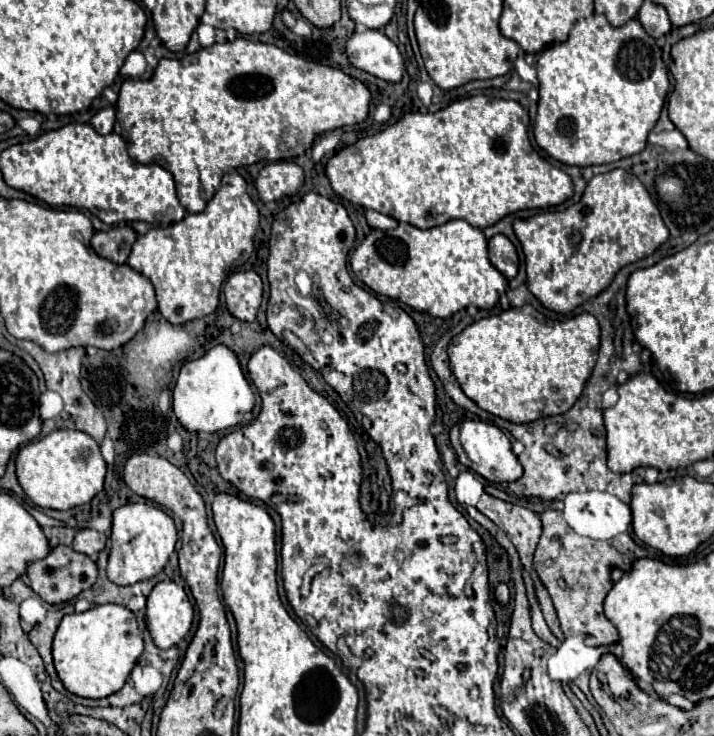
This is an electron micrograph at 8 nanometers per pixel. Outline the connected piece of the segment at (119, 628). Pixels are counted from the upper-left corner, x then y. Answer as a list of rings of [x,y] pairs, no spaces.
[[[94,605],[84,613],[70,613],[58,625],[54,637],[54,667],[64,687],[78,695],[100,699],[122,689],[144,649],[136,615],[122,605]]]

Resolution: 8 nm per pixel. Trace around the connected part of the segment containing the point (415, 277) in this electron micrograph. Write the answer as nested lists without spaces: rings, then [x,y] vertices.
[[[462,219],[440,227],[418,229],[400,223],[392,231],[374,229],[350,257],[354,275],[374,293],[398,299],[432,317],[450,317],[468,305],[492,309],[508,289],[508,279],[488,259],[488,239],[482,229]]]

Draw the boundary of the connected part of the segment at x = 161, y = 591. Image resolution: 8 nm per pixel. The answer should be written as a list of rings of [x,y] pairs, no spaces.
[[[160,581],[148,595],[146,625],[160,649],[170,649],[186,637],[192,627],[194,607],[182,585]]]

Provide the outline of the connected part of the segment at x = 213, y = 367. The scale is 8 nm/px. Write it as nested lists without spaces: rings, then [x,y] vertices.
[[[224,345],[212,347],[204,357],[196,361],[188,361],[178,375],[176,387],[174,387],[174,413],[184,429],[188,431],[204,431],[204,433],[216,433],[224,431],[228,427],[234,427],[242,423],[244,413],[254,409],[254,393],[240,369],[240,363]]]

